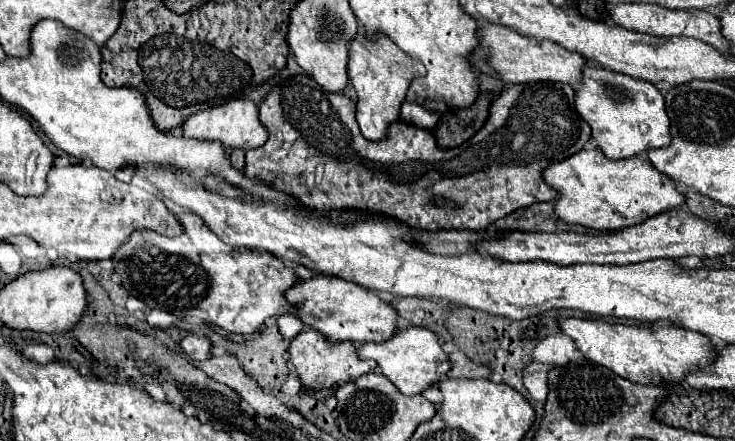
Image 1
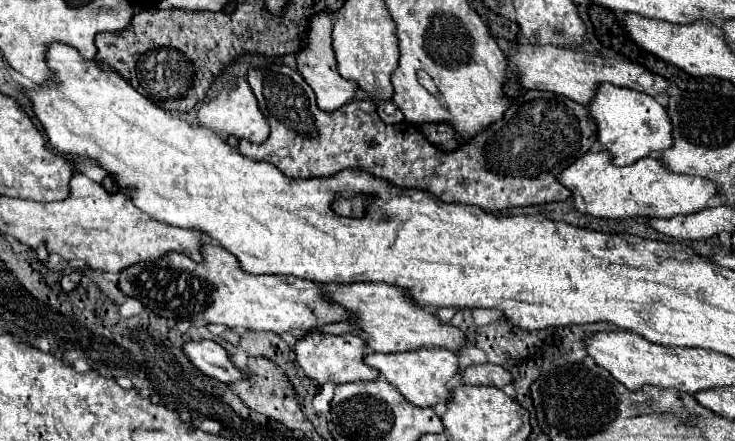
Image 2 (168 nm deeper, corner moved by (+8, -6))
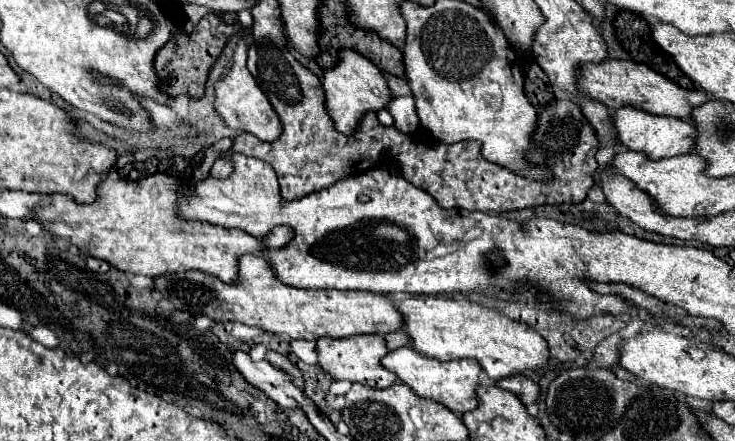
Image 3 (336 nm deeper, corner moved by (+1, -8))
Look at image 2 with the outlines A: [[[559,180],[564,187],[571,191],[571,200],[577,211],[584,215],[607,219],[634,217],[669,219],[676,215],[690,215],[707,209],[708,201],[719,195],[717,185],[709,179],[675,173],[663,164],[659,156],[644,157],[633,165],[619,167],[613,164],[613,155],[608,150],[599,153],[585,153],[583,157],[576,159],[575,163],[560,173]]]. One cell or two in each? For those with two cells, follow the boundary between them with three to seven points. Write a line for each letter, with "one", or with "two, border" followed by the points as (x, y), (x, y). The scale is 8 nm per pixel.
A: one

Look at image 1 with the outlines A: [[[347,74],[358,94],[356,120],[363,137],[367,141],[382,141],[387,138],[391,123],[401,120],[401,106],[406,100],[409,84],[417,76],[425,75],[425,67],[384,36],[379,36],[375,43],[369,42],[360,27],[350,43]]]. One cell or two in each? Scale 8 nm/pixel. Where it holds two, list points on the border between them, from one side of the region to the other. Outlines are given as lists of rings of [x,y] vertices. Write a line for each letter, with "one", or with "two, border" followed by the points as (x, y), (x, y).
A: one

